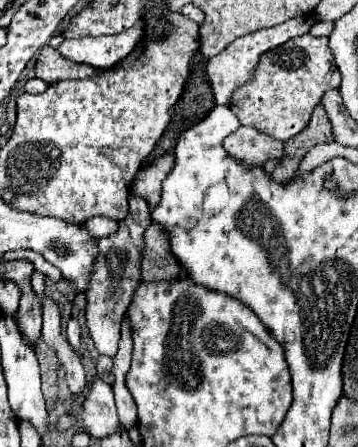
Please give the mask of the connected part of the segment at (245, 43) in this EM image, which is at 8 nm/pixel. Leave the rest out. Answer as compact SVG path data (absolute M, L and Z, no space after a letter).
M315 16L295 18L295 20L291 18L291 20L287 20L287 22L279 24L279 26L263 28L263 30L259 30L259 32L255 32L255 34L237 38L227 50L223 50L223 54L211 58L211 60L207 62L207 76L209 76L209 82L211 82L211 88L213 88L213 94L215 94L217 104L229 104L233 92L235 92L239 86L245 86L247 82L253 80L253 74L255 74L255 68L257 68L257 64L259 64L259 58L261 58L265 52L269 52L269 50L273 50L273 48L285 44L285 42L291 40L291 38L297 38L297 36L307 34L313 22L315 22Z

